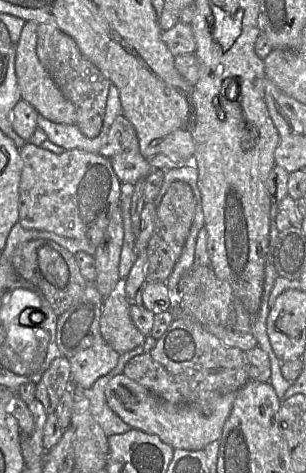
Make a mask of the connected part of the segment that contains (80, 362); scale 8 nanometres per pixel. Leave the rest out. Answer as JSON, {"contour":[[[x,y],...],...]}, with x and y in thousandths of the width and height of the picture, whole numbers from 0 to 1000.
{"contour":[[[343,721],[255,744],[225,759],[235,812],[268,825],[297,820],[320,799],[376,778],[389,755]]]}

